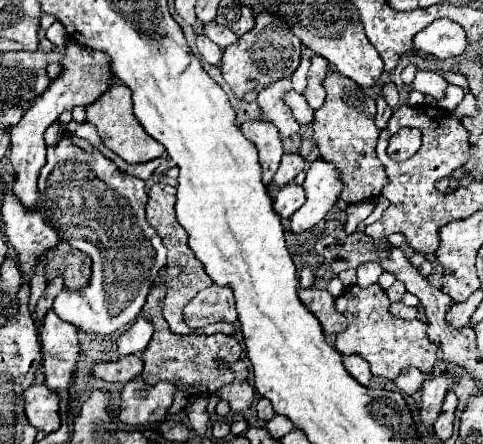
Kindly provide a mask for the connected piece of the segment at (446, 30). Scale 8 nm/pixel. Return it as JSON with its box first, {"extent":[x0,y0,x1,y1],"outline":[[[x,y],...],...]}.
{"extent":[413,18,467,60],"outline":[[[439,18],[437,22],[429,24],[415,36],[413,42],[415,50],[425,50],[429,54],[435,54],[439,60],[461,56],[467,48],[465,30],[447,18]]]}

